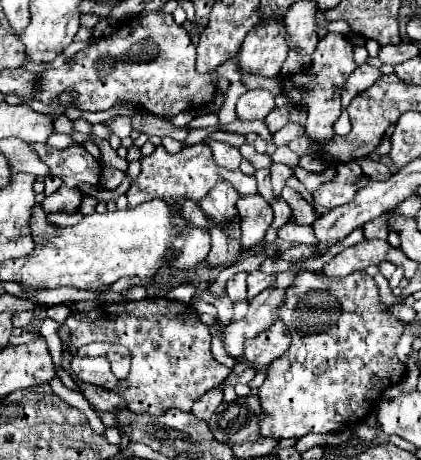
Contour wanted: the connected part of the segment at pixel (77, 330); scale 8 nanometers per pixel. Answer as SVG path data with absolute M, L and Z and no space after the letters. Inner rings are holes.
M165 297L122 304L102 303L92 312L70 314L66 326L72 332L72 344L76 348L90 342L112 342L130 350L132 372L128 380L114 382L112 392L120 394L136 414L146 412L158 416L170 408L190 412L202 394L222 384L230 374L230 368L212 356L212 336L190 303L169 301Z

